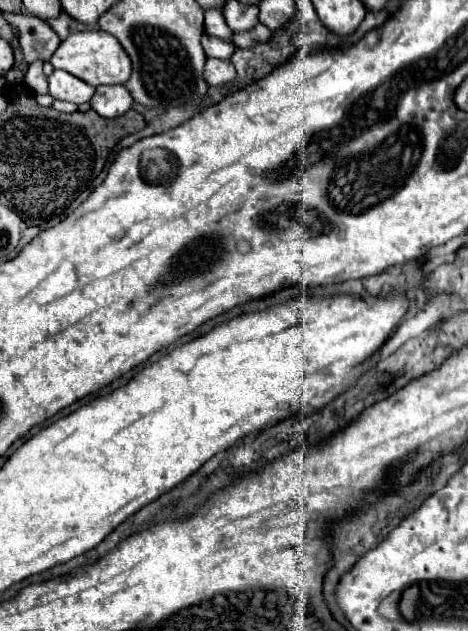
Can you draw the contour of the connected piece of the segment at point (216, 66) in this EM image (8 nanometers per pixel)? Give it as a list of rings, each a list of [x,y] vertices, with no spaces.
[[[207,59],[205,63],[205,79],[209,85],[225,85],[235,79],[235,67],[231,61],[219,61],[219,59]]]

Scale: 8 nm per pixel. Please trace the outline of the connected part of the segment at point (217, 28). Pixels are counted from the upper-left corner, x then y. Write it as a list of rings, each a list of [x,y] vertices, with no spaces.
[[[209,9],[205,11],[205,33],[207,35],[215,35],[215,37],[221,37],[223,41],[231,43],[231,29],[225,25],[225,19],[223,19],[223,13],[221,9]]]

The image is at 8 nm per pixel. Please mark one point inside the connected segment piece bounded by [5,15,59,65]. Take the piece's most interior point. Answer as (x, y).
(39, 41)

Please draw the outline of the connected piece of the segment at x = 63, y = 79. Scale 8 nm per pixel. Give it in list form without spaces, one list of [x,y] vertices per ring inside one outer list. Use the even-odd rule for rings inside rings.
[[[53,71],[53,75],[49,77],[49,95],[53,99],[63,99],[81,105],[87,103],[93,97],[93,93],[95,87],[91,87],[89,83],[77,79],[67,71]]]

